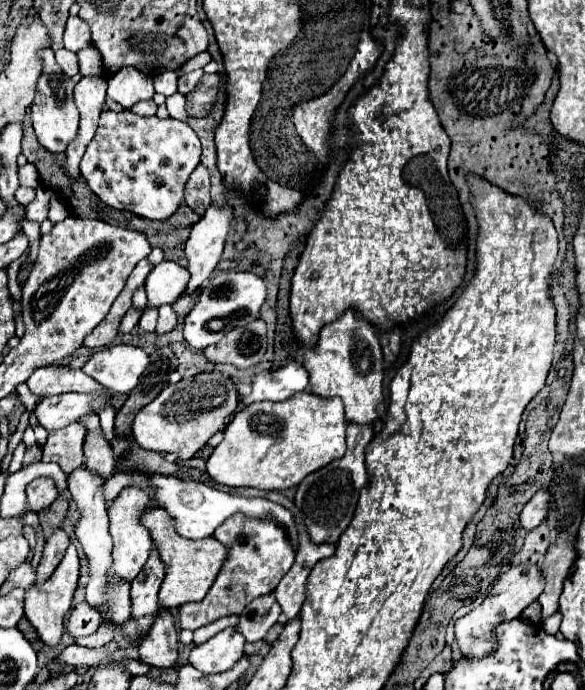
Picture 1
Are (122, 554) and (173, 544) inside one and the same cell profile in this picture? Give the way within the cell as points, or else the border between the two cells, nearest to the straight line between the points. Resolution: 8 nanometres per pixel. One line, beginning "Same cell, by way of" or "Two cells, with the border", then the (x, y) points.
Two cells, with the border (153, 507), (142, 517), (142, 523), (149, 529), (151, 538), (154, 540), (154, 545)

